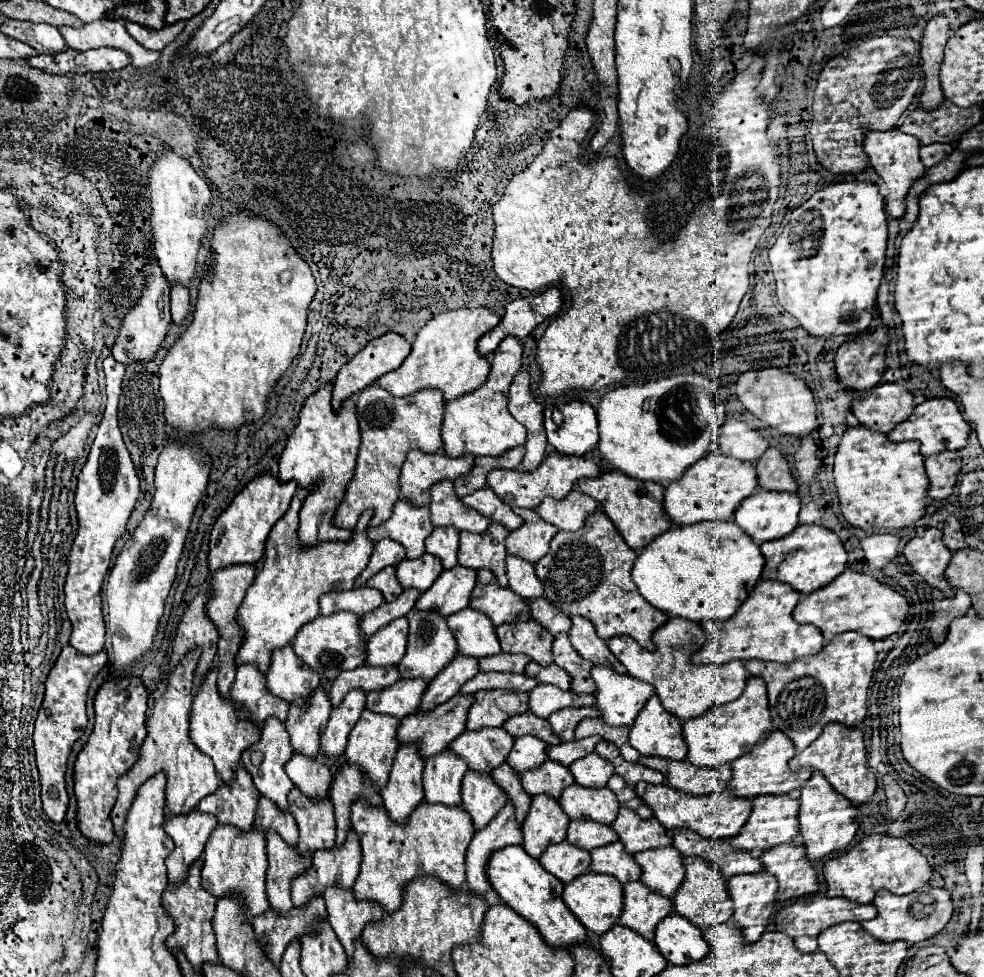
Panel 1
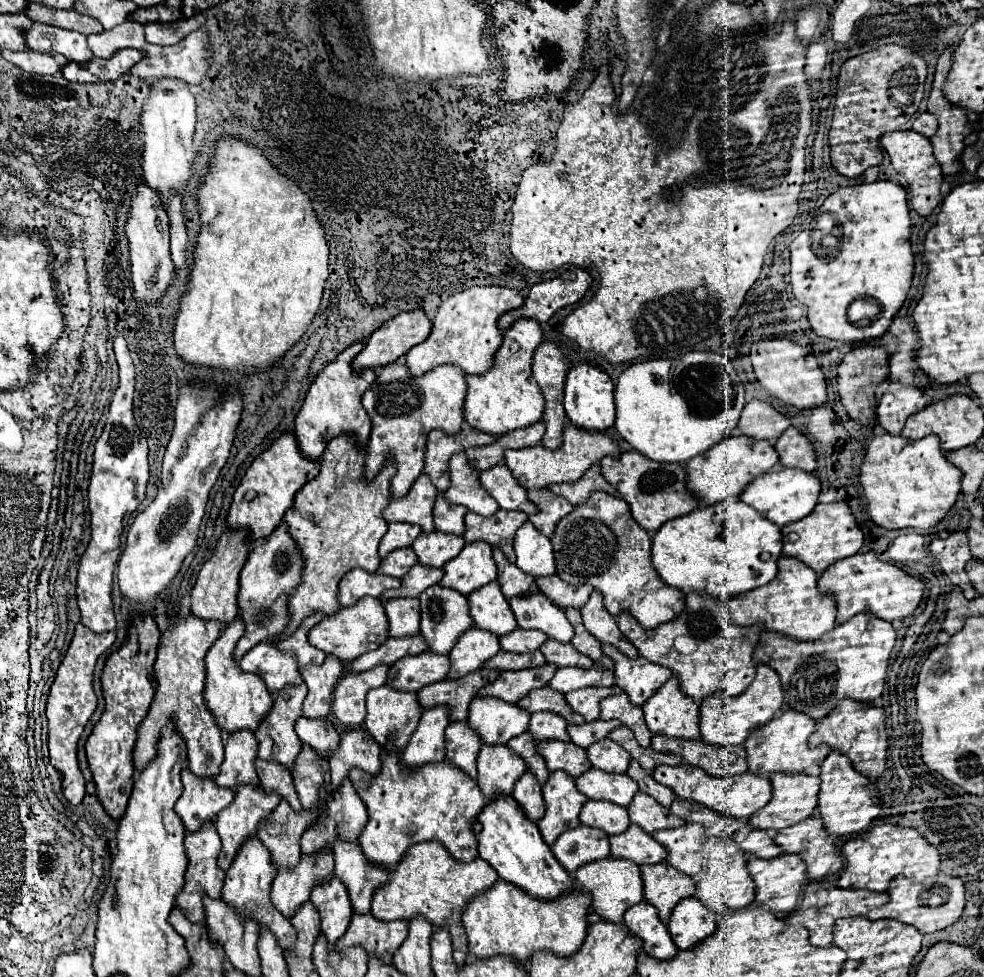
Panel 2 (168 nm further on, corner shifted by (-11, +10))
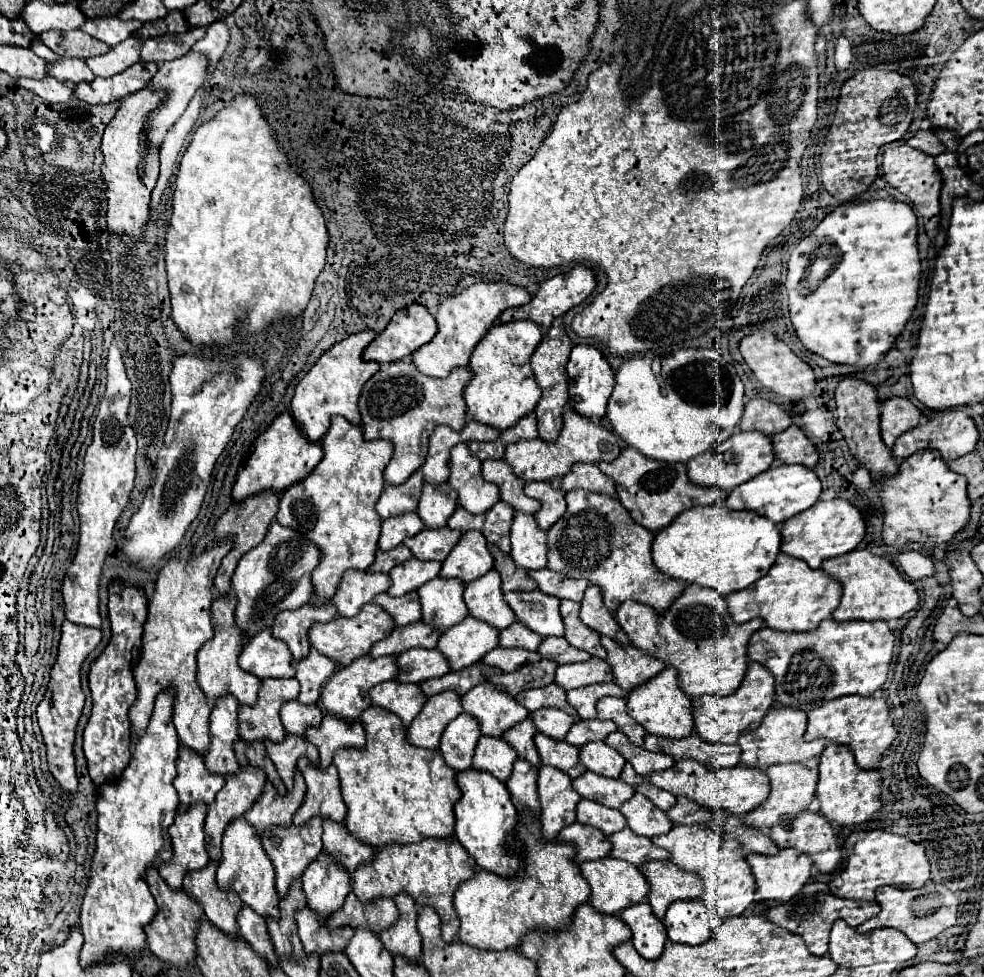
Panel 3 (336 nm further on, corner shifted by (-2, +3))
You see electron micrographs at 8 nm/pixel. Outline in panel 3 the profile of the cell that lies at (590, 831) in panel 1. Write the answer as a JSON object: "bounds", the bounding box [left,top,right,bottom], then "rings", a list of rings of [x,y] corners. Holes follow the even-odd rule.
{"bounds":[577,799,627,837],"rings":[[[581,799],[577,805],[577,821],[583,825],[591,825],[601,829],[607,837],[617,833],[619,829],[627,827],[625,817],[611,807],[605,807],[597,801],[589,801],[589,799]]]}

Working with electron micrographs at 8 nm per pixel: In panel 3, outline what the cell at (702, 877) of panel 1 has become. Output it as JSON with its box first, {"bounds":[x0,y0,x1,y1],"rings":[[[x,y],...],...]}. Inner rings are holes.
{"bounds":[697,847,755,921],"rings":[[[721,847],[717,853],[709,855],[708,867],[699,873],[699,877],[705,881],[705,889],[703,895],[697,899],[703,901],[707,909],[715,909],[719,919],[723,921],[727,917],[741,915],[749,907],[755,895],[755,879],[741,849],[723,849],[723,853],[720,850]]]}

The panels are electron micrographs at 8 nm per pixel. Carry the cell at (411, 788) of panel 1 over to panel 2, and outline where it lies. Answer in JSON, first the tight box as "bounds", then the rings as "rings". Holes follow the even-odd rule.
{"bounds":[402,706,450,766],"rings":[[[450,706],[426,708],[418,728],[414,730],[408,746],[402,752],[402,760],[408,766],[430,764],[444,760],[444,730],[450,724]]]}

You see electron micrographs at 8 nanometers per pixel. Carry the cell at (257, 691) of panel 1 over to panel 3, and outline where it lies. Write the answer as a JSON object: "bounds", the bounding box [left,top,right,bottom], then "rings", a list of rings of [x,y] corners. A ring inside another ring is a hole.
{"bounds":[239,629,295,679],"rings":[[[269,629],[261,631],[243,645],[239,667],[257,675],[259,679],[289,679],[295,675],[291,667],[289,647],[275,639]]]}

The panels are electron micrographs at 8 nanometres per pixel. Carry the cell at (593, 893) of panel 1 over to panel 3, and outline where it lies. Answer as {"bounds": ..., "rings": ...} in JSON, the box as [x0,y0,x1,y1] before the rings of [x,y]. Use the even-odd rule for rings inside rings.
{"bounds":[579,857,649,915],"rings":[[[605,857],[605,859],[599,859],[599,861],[585,861],[585,863],[579,865],[579,869],[581,869],[581,875],[585,877],[585,881],[591,887],[589,903],[593,905],[595,911],[599,911],[603,915],[619,915],[629,905],[643,903],[647,893],[649,893],[649,885],[647,885],[645,877],[631,863],[625,863],[625,861],[619,861],[619,859],[613,859],[613,857]]]}

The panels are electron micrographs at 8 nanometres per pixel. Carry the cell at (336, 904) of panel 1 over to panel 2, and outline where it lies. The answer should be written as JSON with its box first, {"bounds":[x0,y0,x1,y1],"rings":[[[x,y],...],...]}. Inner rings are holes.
{"bounds":[332,838,388,914],"rings":[[[336,838],[332,850],[334,850],[334,862],[336,862],[334,872],[338,878],[342,878],[342,882],[348,888],[354,912],[360,912],[360,914],[370,912],[372,894],[380,884],[388,882],[388,870],[368,862],[358,842]]]}

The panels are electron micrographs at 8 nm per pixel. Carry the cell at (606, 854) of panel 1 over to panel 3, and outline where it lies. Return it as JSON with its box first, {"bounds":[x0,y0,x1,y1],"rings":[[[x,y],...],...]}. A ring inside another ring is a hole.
{"bounds":[607,827,669,867],"rings":[[[629,827],[613,833],[607,837],[609,843],[613,845],[609,857],[615,859],[625,859],[633,863],[635,867],[645,865],[647,861],[657,861],[657,859],[669,859],[669,853],[661,847],[655,847],[651,839],[635,835]]]}

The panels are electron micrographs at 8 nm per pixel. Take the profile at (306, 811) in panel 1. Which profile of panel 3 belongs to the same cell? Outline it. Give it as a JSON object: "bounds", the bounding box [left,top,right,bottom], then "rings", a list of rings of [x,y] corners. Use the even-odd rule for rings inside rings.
{"bounds":[265,735,319,791],"rings":[[[287,735],[283,743],[271,743],[265,745],[267,747],[267,755],[269,759],[275,763],[287,791],[293,789],[293,777],[297,773],[297,761],[301,757],[309,759],[311,765],[319,765],[319,753],[317,749],[313,749],[313,745],[307,739],[295,737],[295,735]]]}

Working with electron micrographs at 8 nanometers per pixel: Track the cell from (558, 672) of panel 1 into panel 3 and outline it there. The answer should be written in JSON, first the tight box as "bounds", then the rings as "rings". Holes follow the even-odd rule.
{"bounds":[539,637,591,665],"rings":[[[563,637],[543,639],[543,643],[539,645],[539,653],[541,653],[541,657],[549,657],[551,661],[555,661],[557,665],[579,663],[579,661],[587,661],[591,657],[587,651],[579,651],[579,649],[571,647]]]}

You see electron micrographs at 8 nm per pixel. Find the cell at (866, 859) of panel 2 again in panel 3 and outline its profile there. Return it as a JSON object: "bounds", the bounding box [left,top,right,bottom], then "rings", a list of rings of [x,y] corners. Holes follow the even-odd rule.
{"bounds":[829,829,931,901],"rings":[[[873,829],[857,831],[849,839],[853,839],[853,851],[843,863],[843,869],[829,881],[829,891],[841,899],[875,901],[875,889],[881,885],[917,889],[931,879],[925,849],[907,837],[893,835],[883,829]]]}

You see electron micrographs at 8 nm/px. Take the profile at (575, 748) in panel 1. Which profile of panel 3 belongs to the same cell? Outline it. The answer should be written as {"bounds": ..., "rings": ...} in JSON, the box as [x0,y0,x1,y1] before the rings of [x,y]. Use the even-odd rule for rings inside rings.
{"bounds":[565,719,617,747],"rings":[[[591,719],[591,721],[577,721],[565,741],[569,745],[575,745],[575,747],[583,747],[591,741],[603,741],[609,733],[617,731],[617,725],[613,721],[601,721],[601,719]]]}

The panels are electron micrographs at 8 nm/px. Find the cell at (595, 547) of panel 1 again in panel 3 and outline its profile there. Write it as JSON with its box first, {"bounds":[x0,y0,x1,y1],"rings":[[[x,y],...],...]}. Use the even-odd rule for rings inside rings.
{"bounds":[547,489,685,613],"rings":[[[573,489],[567,495],[567,515],[561,517],[549,531],[549,563],[547,569],[553,569],[557,573],[565,573],[569,579],[587,579],[591,585],[601,587],[603,603],[605,607],[615,613],[615,609],[625,601],[637,601],[643,605],[653,607],[657,613],[663,613],[685,589],[685,583],[671,579],[667,575],[661,575],[661,571],[651,561],[651,541],[653,533],[637,525],[627,509],[613,497],[589,493],[583,489]]]}

